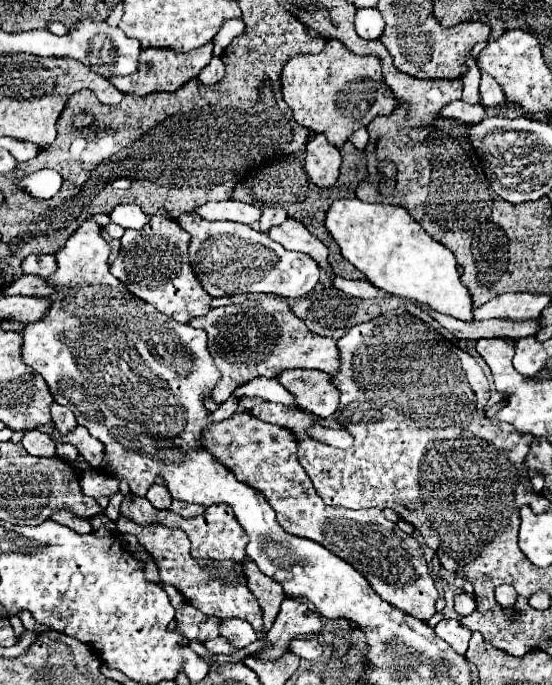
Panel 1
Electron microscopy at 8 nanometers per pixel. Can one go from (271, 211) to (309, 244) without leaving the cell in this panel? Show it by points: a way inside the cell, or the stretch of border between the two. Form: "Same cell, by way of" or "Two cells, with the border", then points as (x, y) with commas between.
Two cells, with the border (266, 233), (270, 228), (272, 228), (272, 226), (282, 224), (282, 222), (285, 222), (289, 217)

